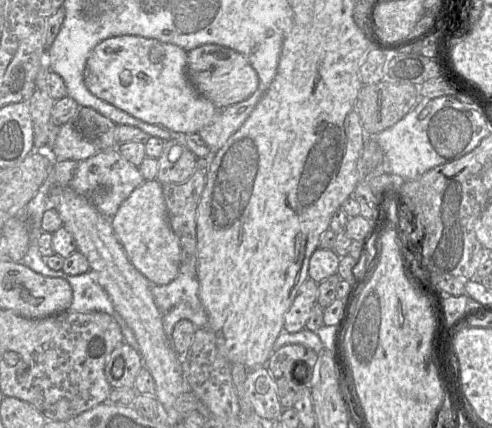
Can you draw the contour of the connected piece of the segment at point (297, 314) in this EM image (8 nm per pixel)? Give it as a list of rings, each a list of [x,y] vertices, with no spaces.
[[[308,278],[284,315],[284,331],[296,333],[304,329],[317,298],[318,283]]]

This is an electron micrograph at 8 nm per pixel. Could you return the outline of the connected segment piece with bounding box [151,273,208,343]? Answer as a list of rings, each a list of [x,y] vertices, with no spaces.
[[[181,273],[167,285],[151,285],[165,334],[171,343],[174,327],[182,319],[190,320],[197,328],[208,327],[208,315],[199,298],[199,286],[196,276]]]

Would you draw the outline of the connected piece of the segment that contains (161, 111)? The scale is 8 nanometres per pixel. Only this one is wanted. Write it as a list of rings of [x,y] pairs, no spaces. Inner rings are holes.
[[[135,35],[111,37],[100,42],[89,54],[84,81],[89,91],[146,123],[157,125],[177,136],[198,133],[216,118],[219,110],[201,96],[187,76],[188,51],[171,43]]]

